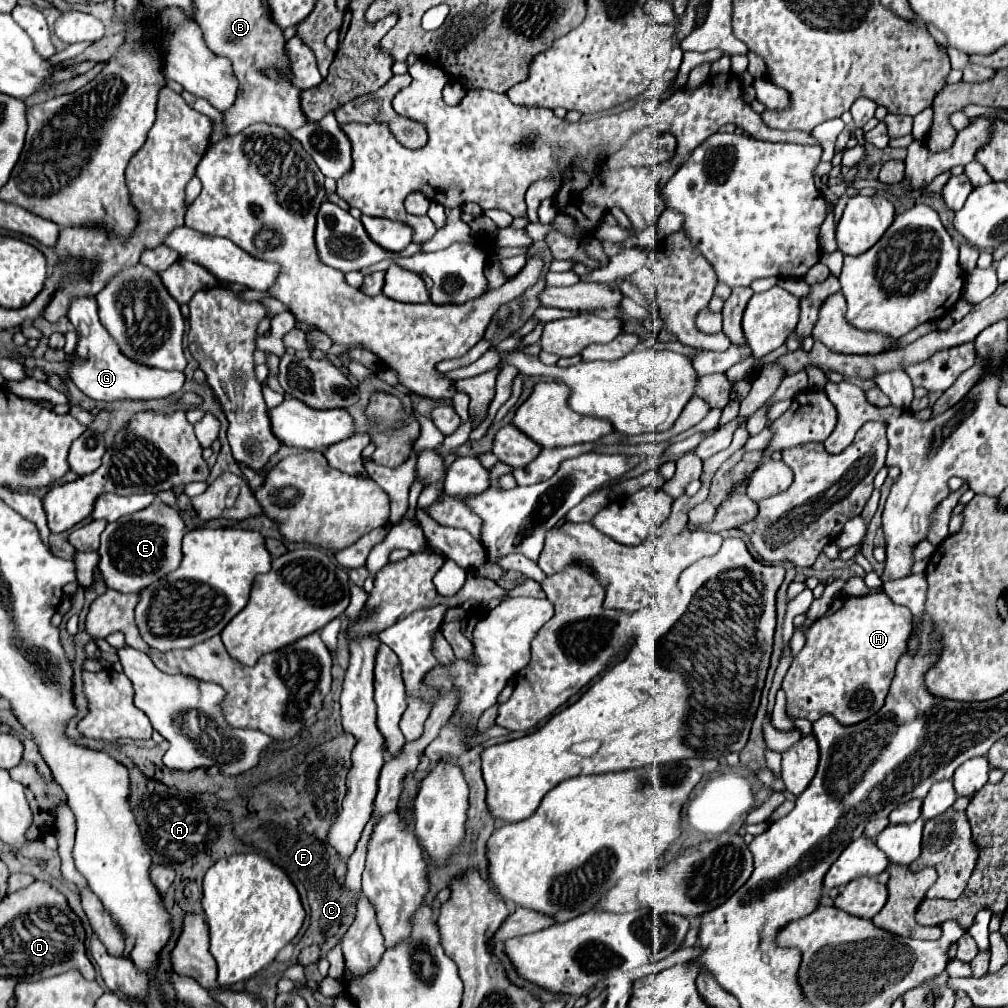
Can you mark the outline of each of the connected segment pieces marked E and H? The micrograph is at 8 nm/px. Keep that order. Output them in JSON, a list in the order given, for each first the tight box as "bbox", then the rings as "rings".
[{"bbox":[98,499,186,593],"rings":[[[158,499],[146,509],[136,511],[136,515],[120,517],[118,521],[108,523],[98,549],[98,567],[104,583],[120,593],[140,593],[140,589],[146,589],[152,581],[166,577],[180,565],[180,541],[184,533],[186,523],[182,515]]]},{"bbox":[782,593,912,725],"rings":[[[884,593],[866,597],[838,597],[826,615],[822,615],[806,631],[806,647],[794,657],[782,681],[782,691],[786,693],[786,713],[790,719],[818,721],[822,715],[832,715],[842,725],[856,725],[868,719],[872,713],[880,711],[894,677],[898,657],[902,655],[910,635],[910,617],[912,613],[908,607],[892,603]]]}]

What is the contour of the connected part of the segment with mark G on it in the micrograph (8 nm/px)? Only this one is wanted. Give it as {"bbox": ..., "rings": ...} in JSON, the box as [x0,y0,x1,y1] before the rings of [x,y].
{"bbox":[66,297,182,401],"rings":[[[78,297],[70,301],[68,315],[70,323],[78,331],[78,345],[72,355],[66,355],[68,377],[70,381],[90,399],[94,401],[120,401],[120,399],[158,399],[174,395],[182,389],[182,373],[180,371],[164,371],[138,365],[124,357],[102,327],[98,319],[98,305],[94,297]]]}

